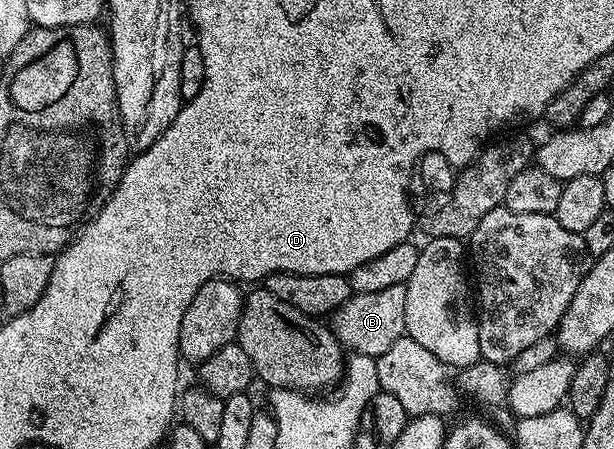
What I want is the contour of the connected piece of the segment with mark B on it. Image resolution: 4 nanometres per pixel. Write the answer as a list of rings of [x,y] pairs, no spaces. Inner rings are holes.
[[[404,285],[384,288],[379,292],[353,294],[331,315],[331,329],[346,351],[378,358],[406,335],[405,313],[407,292]]]

